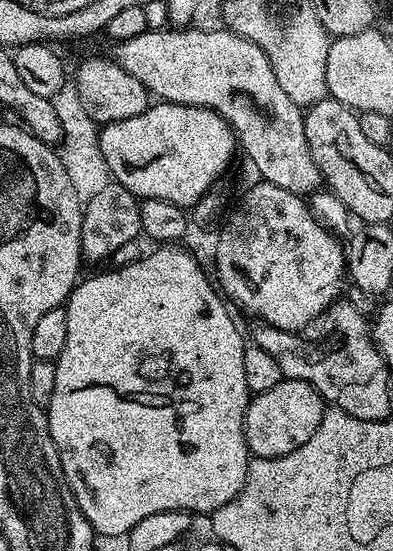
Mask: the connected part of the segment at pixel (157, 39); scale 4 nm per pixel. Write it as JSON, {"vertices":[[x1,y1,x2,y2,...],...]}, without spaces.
{"vertices":[[165,27,163,29,149,29,142,35,134,35,134,39,126,39,119,42,115,46,114,60,121,65,130,75,134,75,134,79,138,79,138,83,142,83,145,89,153,98,159,99,161,102,169,101,175,105,193,105,194,107,206,107,213,109,218,115,222,115,222,119,226,119,226,123,232,128,239,148,244,149,246,156,252,160,252,165,257,169,259,180,274,183,274,187,282,187,282,191,290,191,301,195,311,195,321,188,322,178,318,171,318,163,314,163,314,159,310,155,310,147,306,143,306,131,304,130,304,114,305,110,294,103,294,99,290,99,290,95,286,95,286,91,282,91,282,83,278,83,278,79,274,75,274,67,270,63,270,59,262,51,262,47,258,47,250,39,246,39,242,35,232,32,227,27,219,27,220,29,196,29,197,27]]}

